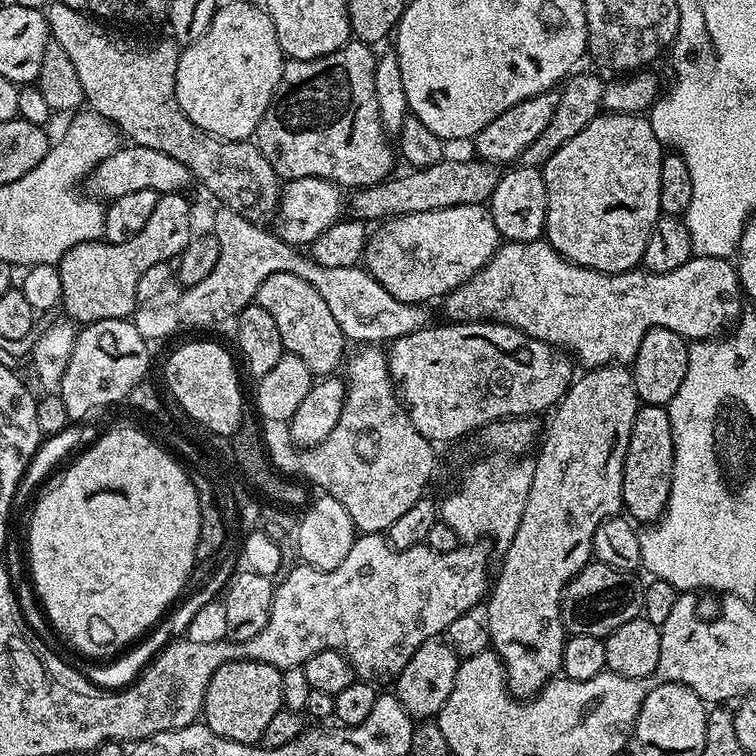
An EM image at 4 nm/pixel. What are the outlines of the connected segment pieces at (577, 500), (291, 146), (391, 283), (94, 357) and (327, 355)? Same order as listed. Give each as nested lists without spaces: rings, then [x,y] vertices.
[[[623,364],[589,368],[583,374],[585,376],[577,375],[573,379],[568,393],[547,417],[548,428],[546,424],[534,456],[534,482],[530,482],[530,498],[526,498],[526,510],[522,510],[522,522],[518,522],[514,538],[503,549],[500,577],[497,580],[495,577],[486,600],[490,648],[504,663],[508,688],[517,698],[535,696],[551,680],[557,679],[566,639],[564,623],[560,621],[560,599],[564,597],[564,588],[593,559],[594,530],[598,530],[606,518],[617,515],[624,502],[624,456],[628,452],[636,411],[642,407],[640,395],[634,390],[631,371]]]
[[[349,42],[344,47],[334,50],[334,54],[326,54],[322,58],[314,58],[313,60],[288,60],[284,65],[284,73],[280,76],[280,85],[276,88],[276,93],[272,96],[271,102],[268,103],[266,114],[262,118],[262,122],[256,128],[254,143],[256,147],[262,150],[262,154],[266,158],[266,162],[270,162],[270,166],[274,166],[276,175],[281,181],[297,180],[298,178],[322,178],[330,180],[337,186],[350,188],[349,190],[357,190],[370,187],[373,184],[382,183],[393,175],[392,156],[394,160],[394,148],[390,143],[389,137],[386,135],[382,122],[378,118],[378,98],[374,94],[374,70],[376,69],[377,53],[369,45],[359,42]]]
[[[483,203],[456,205],[453,208],[410,213],[389,219],[377,232],[373,231],[364,247],[363,267],[398,302],[427,305],[435,296],[447,297],[459,284],[464,284],[496,253],[502,243],[498,226],[494,226],[491,211]]]
[[[131,319],[103,320],[83,325],[76,333],[73,353],[58,385],[58,394],[66,406],[69,421],[84,420],[99,408],[127,401],[130,390],[148,373],[149,341],[138,334]]]
[[[289,272],[270,274],[270,278],[258,286],[255,303],[260,304],[262,310],[274,318],[278,334],[282,334],[285,353],[302,358],[313,377],[323,378],[337,371],[336,367],[339,366],[346,347],[342,326],[338,326],[334,314],[330,314],[330,309],[326,307],[322,294],[318,294],[318,290],[314,290],[306,278],[298,278],[298,274]]]

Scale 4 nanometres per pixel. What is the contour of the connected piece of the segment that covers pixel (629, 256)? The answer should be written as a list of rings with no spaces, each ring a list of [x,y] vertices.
[[[608,112],[596,116],[542,166],[548,203],[544,236],[549,246],[565,260],[583,268],[599,272],[633,271],[643,261],[650,230],[654,230],[662,215],[658,190],[664,157],[647,115]]]

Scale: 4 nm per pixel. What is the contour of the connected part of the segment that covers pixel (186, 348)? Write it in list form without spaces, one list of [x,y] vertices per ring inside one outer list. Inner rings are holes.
[[[196,340],[193,344],[184,344],[176,348],[168,356],[164,364],[164,380],[172,391],[175,407],[183,412],[192,412],[196,420],[208,424],[208,428],[216,428],[216,432],[232,432],[240,417],[240,403],[246,400],[245,393],[240,392],[242,380],[238,367],[232,356],[220,344],[212,340]]]

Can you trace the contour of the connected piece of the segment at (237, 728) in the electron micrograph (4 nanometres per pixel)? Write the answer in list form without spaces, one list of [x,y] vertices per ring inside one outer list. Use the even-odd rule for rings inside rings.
[[[235,660],[226,662],[226,666],[218,666],[218,670],[214,670],[214,678],[210,678],[210,686],[206,686],[203,723],[222,738],[256,744],[266,726],[270,726],[274,714],[278,714],[284,707],[283,677],[281,669],[261,660]]]

